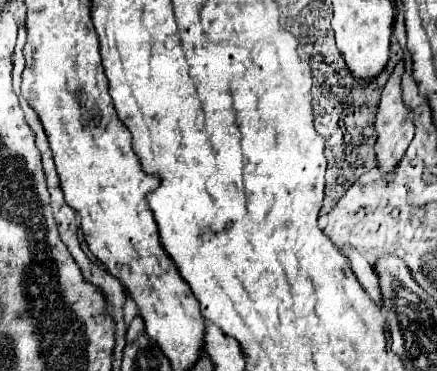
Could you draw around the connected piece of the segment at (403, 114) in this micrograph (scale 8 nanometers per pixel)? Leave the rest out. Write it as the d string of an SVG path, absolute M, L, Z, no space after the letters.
M400 62L390 80L386 82L384 90L382 90L382 102L378 106L378 114L376 114L376 132L378 132L378 142L376 142L376 160L378 160L378 168L380 172L384 172L384 176L388 176L388 172L396 170L396 164L400 164L408 144L414 138L414 114L410 112L410 108L404 106L402 102L402 94L400 94L400 78L404 74L404 64Z

